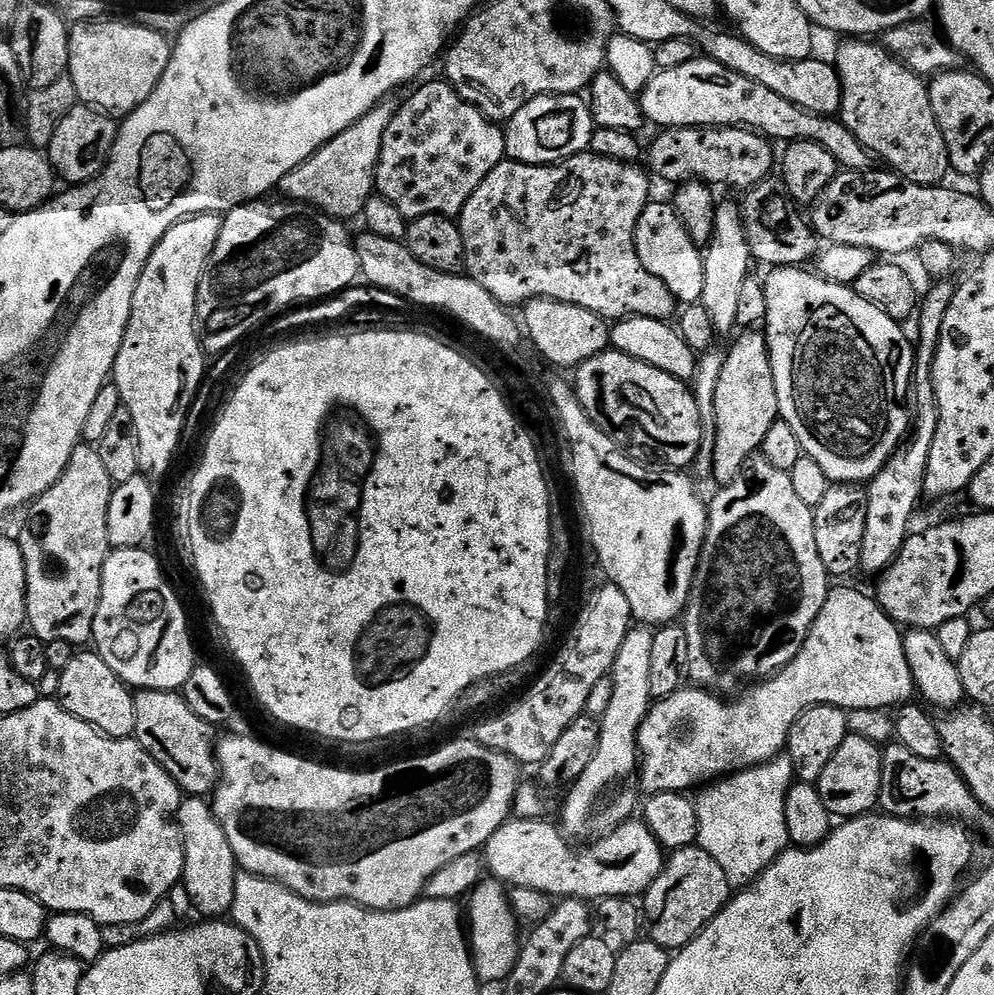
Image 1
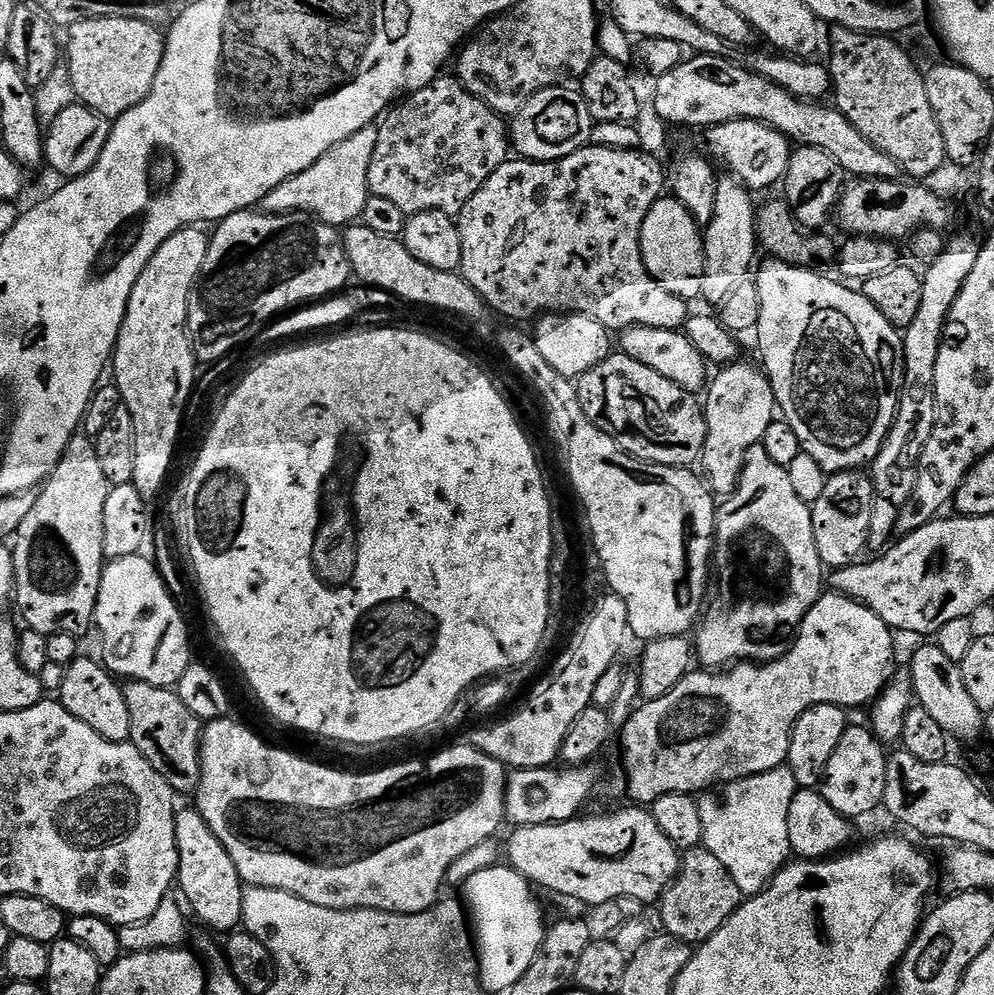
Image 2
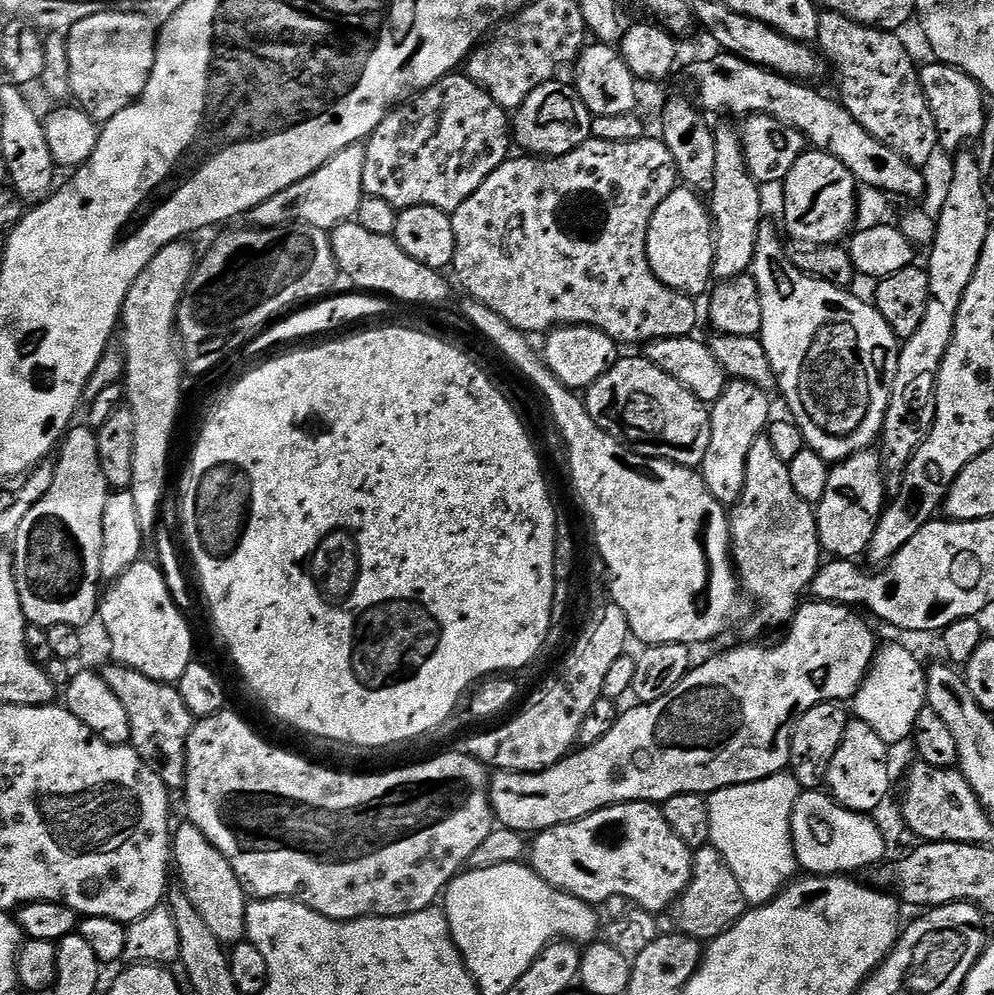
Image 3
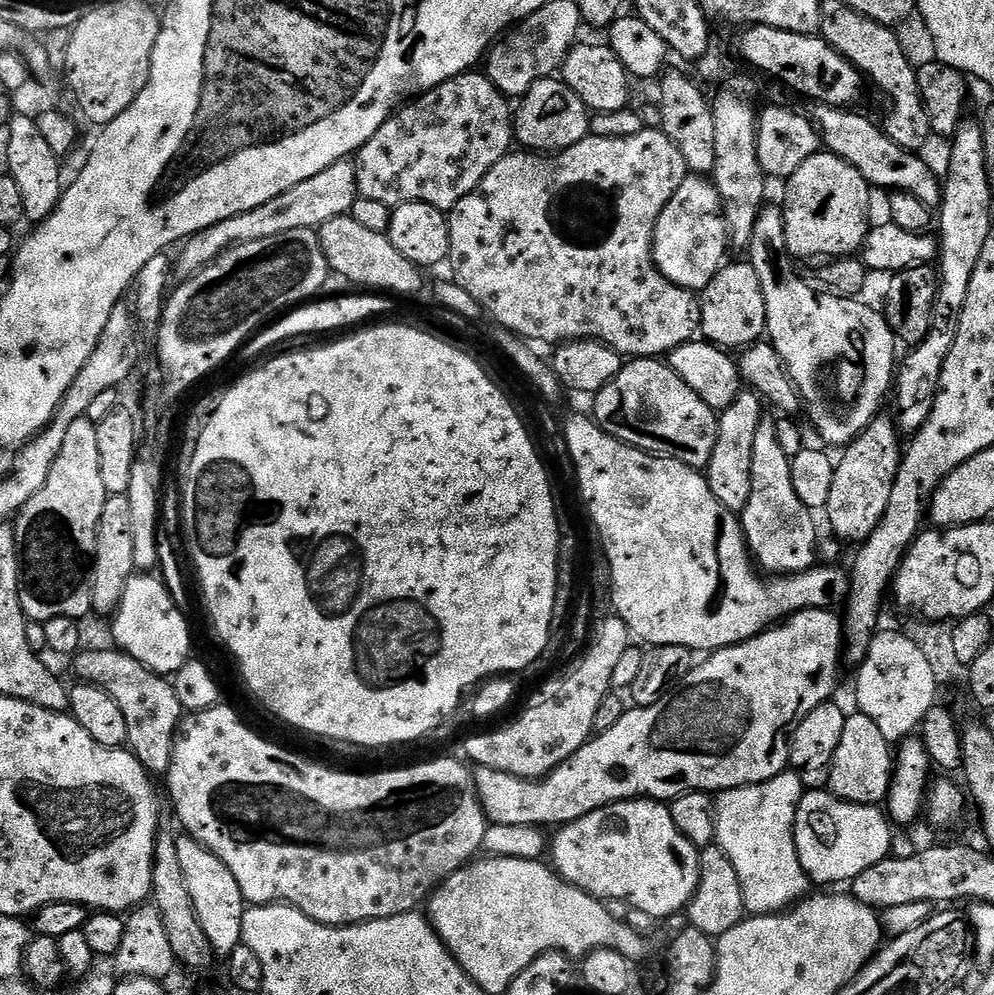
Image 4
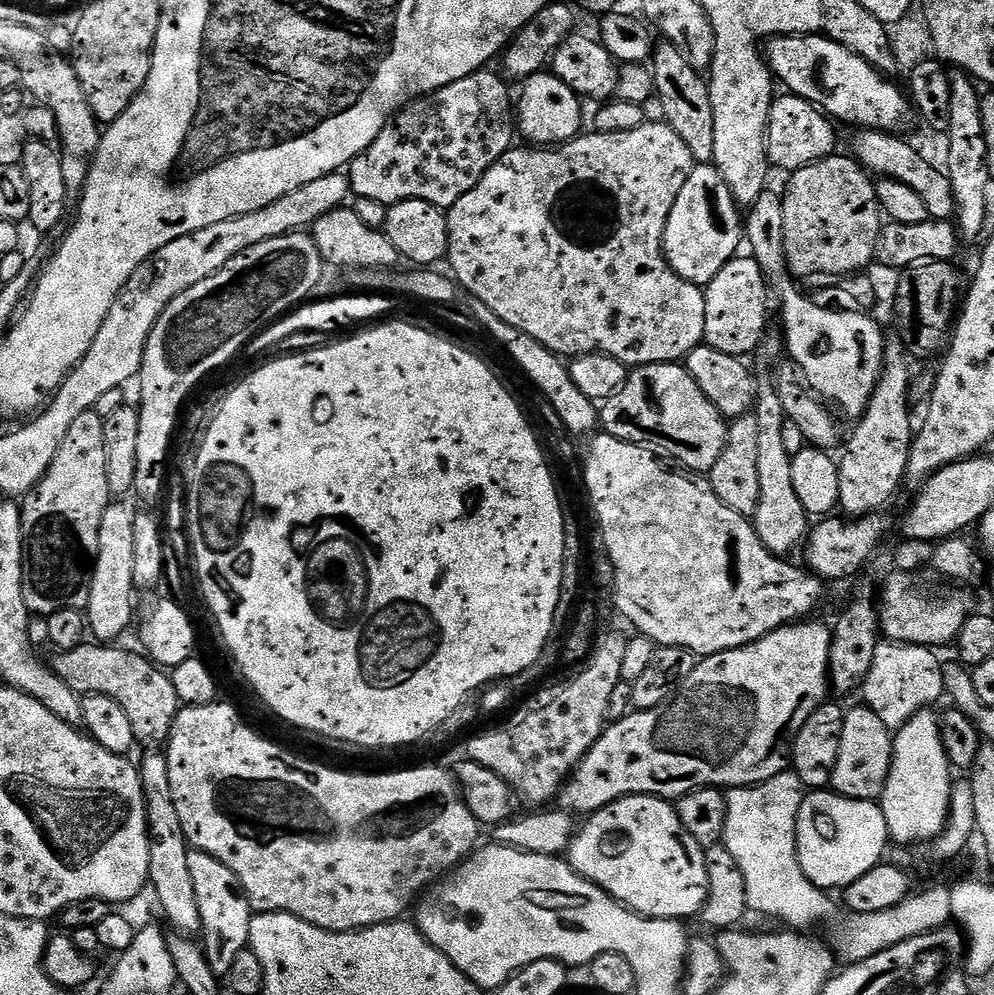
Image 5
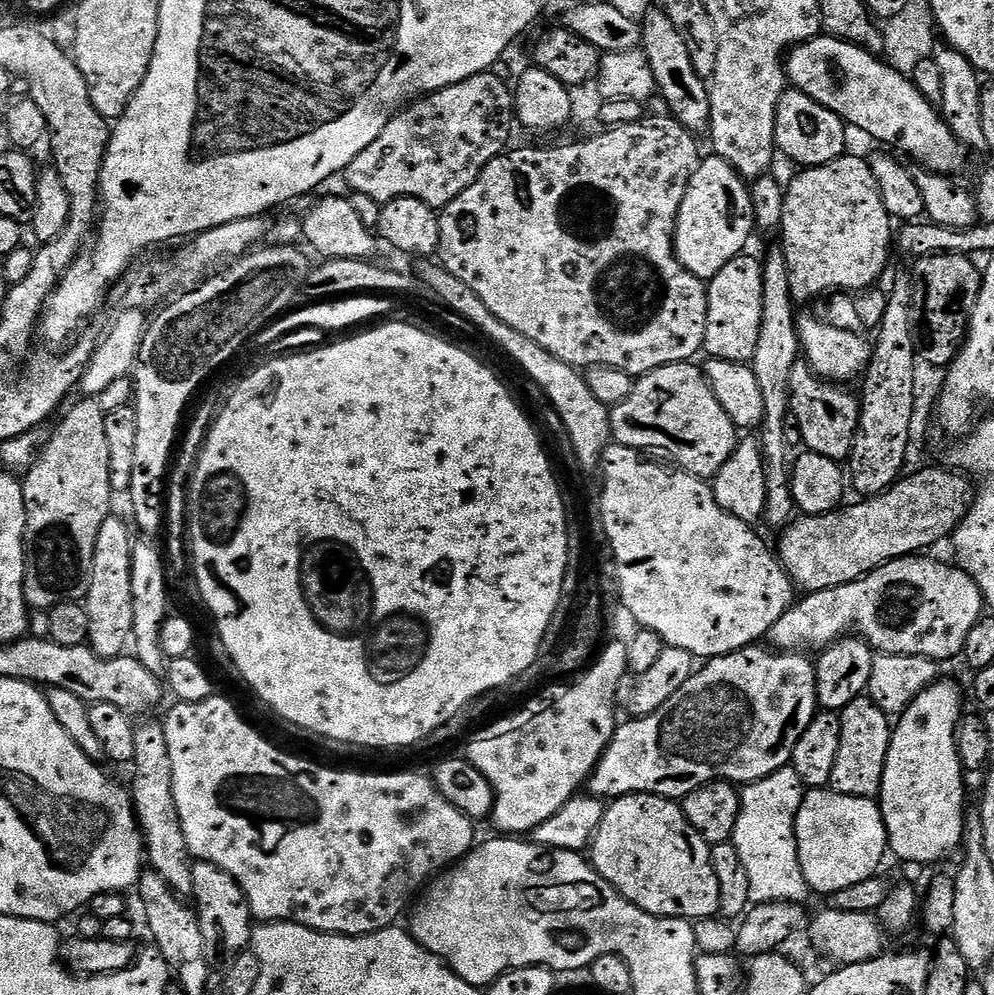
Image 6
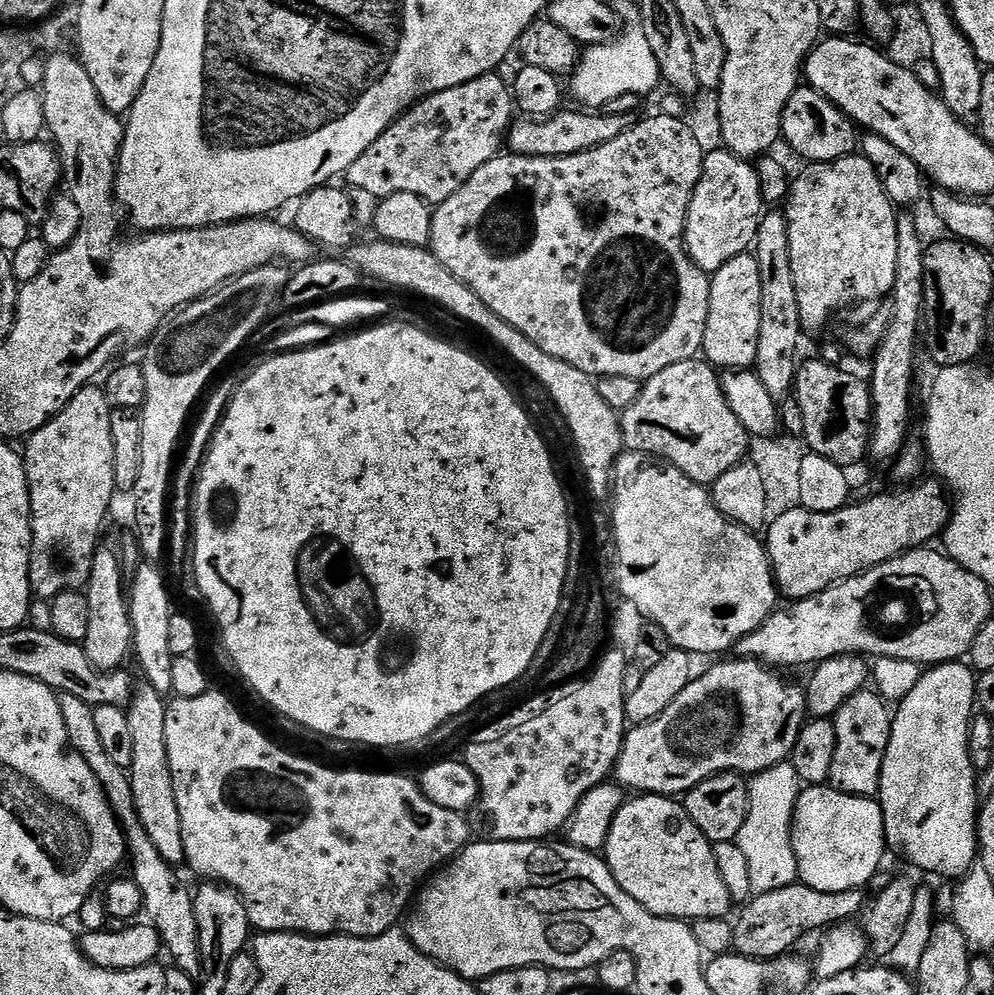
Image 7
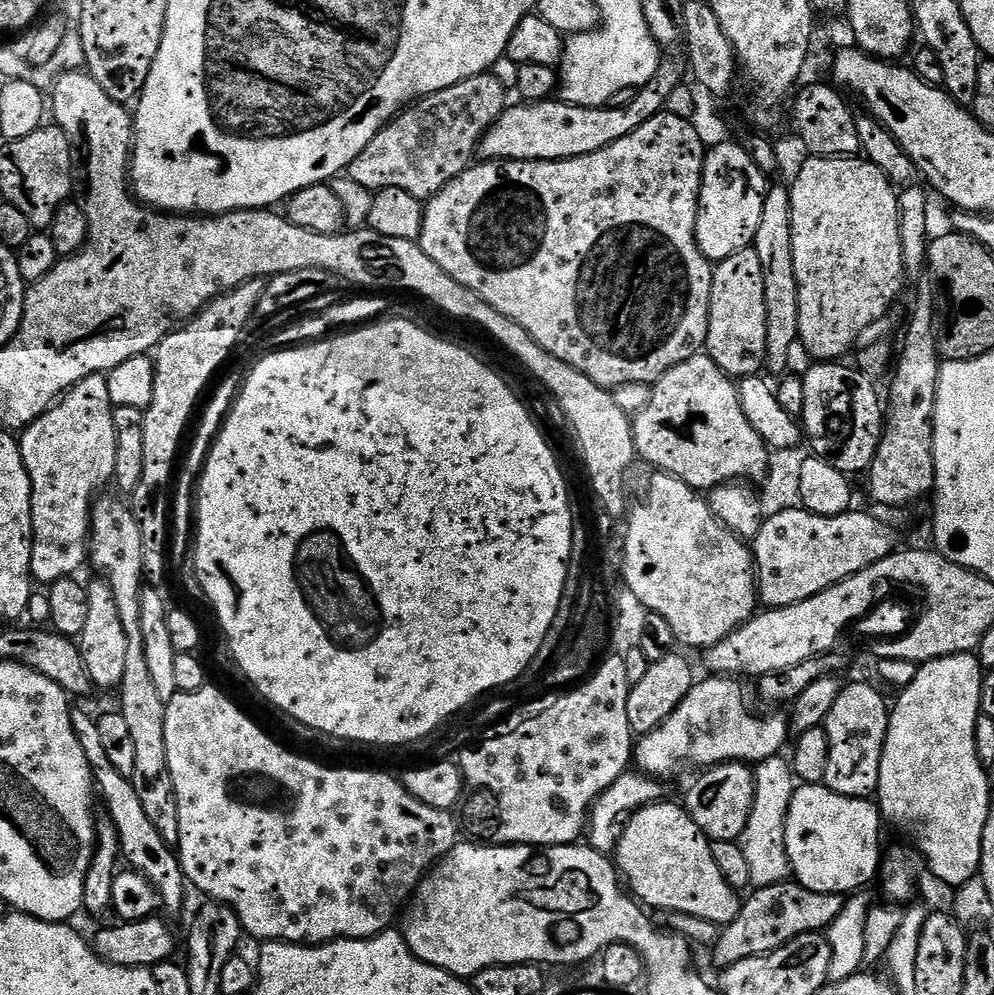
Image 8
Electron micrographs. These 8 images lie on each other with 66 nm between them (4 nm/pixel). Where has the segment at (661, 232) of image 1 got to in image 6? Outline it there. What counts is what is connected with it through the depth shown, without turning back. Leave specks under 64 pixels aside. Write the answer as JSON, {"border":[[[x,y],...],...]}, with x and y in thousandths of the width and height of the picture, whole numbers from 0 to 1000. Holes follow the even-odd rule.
{"border":[[[712,155],[704,162],[704,166],[698,171],[694,179],[694,187],[690,191],[690,199],[686,199],[686,207],[682,211],[680,220],[680,235],[676,238],[680,248],[682,263],[694,275],[698,275],[706,282],[714,282],[730,263],[734,263],[739,257],[745,256],[761,229],[761,216],[757,210],[757,191],[747,177],[739,173],[725,157]]]}

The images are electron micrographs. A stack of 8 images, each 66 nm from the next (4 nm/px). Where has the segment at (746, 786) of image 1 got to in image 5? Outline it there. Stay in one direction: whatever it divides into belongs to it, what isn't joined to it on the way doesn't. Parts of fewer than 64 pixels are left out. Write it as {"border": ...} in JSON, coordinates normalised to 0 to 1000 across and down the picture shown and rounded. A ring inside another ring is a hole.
{"border":[[[796,774],[783,778],[766,788],[757,788],[753,792],[733,792],[730,796],[730,834],[727,850],[734,854],[738,866],[742,866],[742,874],[746,874],[746,883],[751,886],[751,907],[758,918],[774,921],[777,925],[786,925],[786,930],[797,935],[817,935],[820,929],[833,925],[841,917],[841,909],[830,893],[819,890],[811,878],[807,878],[807,870],[803,866],[801,853],[801,827],[803,814],[807,810],[811,793]]]}

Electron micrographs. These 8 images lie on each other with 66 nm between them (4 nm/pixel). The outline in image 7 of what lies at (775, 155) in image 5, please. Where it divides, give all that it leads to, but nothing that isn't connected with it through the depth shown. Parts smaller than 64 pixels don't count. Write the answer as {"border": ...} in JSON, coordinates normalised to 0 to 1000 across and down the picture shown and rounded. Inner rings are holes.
{"border":[[[806,86],[791,103],[791,111],[787,115],[785,124],[788,144],[793,144],[807,160],[817,165],[833,165],[837,161],[845,161],[849,157],[856,157],[863,149],[862,126],[839,103],[835,103],[823,90]]]}

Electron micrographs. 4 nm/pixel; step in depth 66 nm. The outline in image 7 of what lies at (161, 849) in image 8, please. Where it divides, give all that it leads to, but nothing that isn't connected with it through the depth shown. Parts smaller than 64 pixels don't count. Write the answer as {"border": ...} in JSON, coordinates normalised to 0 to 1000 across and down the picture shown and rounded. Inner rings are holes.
{"border":[[[60,699],[60,713],[62,714],[62,726],[66,726],[66,738],[68,746],[95,774],[95,782],[103,790],[107,798],[110,810],[113,811],[113,817],[121,825],[121,831],[125,834],[127,845],[127,860],[133,864],[133,876],[131,883],[137,887],[139,894],[143,894],[143,914],[144,920],[148,922],[158,939],[161,941],[161,947],[164,956],[169,957],[172,968],[179,975],[183,975],[187,980],[194,983],[202,980],[201,976],[201,948],[199,947],[199,927],[195,919],[195,901],[192,895],[181,892],[177,885],[178,873],[169,868],[165,862],[159,858],[155,851],[155,846],[151,846],[151,838],[143,830],[139,822],[139,814],[135,810],[135,794],[131,790],[131,782],[127,773],[118,770],[109,759],[107,753],[103,751],[103,746],[99,739],[95,727],[94,709],[82,706],[82,702],[73,699]]]}

